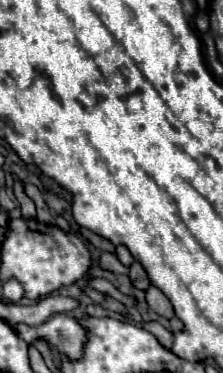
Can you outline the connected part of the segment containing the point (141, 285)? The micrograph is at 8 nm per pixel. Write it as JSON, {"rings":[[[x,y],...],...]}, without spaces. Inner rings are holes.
{"rings":[[[134,261],[130,265],[130,279],[132,279],[132,283],[134,283],[136,289],[148,289],[150,287],[148,273],[146,273],[146,269],[138,261]]]}

